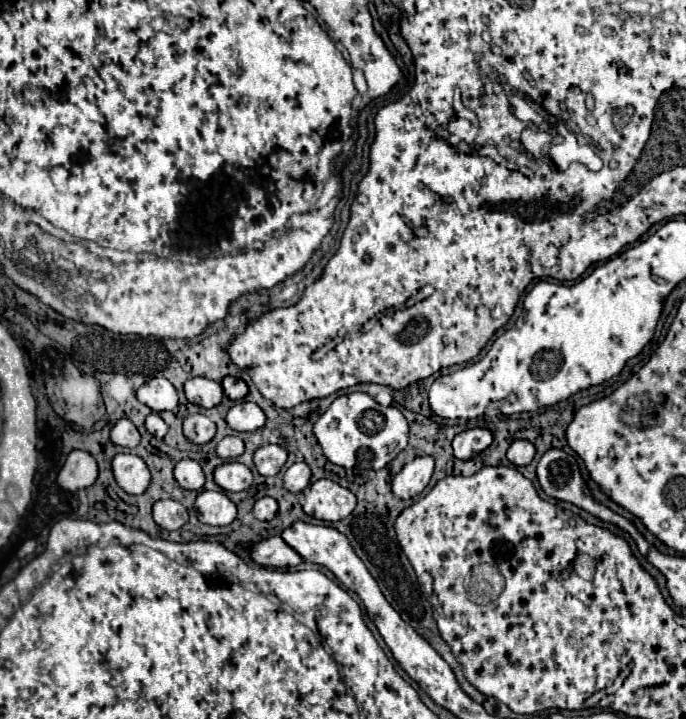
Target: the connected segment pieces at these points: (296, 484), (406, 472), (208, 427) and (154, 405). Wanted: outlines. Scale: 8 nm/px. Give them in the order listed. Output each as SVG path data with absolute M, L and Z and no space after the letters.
M299 462L299 464L293 464L291 468L287 468L283 478L285 478L285 488L289 492L303 492L311 482L311 470L305 462Z
M421 456L415 458L413 462L405 464L403 470L393 478L393 494L401 500L411 500L417 494L421 494L433 474L433 458L431 456Z
M191 414L183 420L183 434L195 444L205 444L215 436L215 424L205 414Z
M151 378L137 390L137 400L153 412L173 410L177 408L177 390L165 378Z

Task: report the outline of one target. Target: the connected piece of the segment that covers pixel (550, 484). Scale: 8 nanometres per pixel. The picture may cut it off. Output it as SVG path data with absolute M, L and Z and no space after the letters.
M557 448L547 450L547 452L541 456L539 464L537 464L537 480L539 480L539 484L541 484L541 488L543 488L543 492L545 492L547 496L557 498L557 500L563 500L563 502L571 502L571 504L575 504L577 508L581 508L581 510L593 514L595 518L599 518L599 520L603 520L603 522L611 522L611 524L615 524L617 528L621 528L623 532L627 532L627 534L635 540L635 544L637 544L637 540L643 540L643 536L637 532L637 528L635 528L629 520L621 518L619 514L615 514L613 510L605 508L605 506L597 504L597 502L591 498L589 490L587 490L587 494L585 494L585 482L581 480L579 464L577 464L577 460L575 460L573 456L569 456L567 452L557 450Z

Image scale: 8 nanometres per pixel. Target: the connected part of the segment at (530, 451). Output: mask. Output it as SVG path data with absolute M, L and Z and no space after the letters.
M515 440L507 450L507 460L513 466L527 466L533 460L533 454L535 454L535 448L531 442Z

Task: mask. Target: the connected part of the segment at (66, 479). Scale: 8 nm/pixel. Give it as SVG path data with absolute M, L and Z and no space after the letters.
M73 450L67 456L63 468L59 470L57 484L67 492L77 492L93 486L97 476L99 476L97 460L85 450Z

